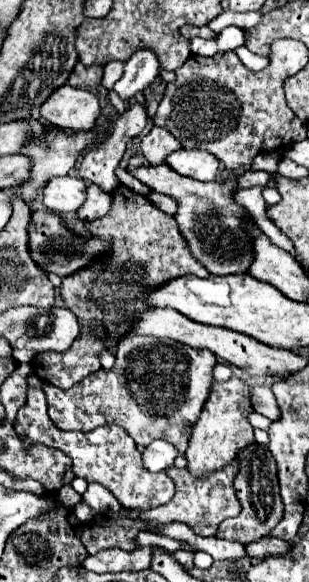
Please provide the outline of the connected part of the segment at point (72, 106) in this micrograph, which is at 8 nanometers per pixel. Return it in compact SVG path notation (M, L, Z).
M68 84L54 90L40 108L40 118L68 130L90 130L100 114L98 98L82 88Z

